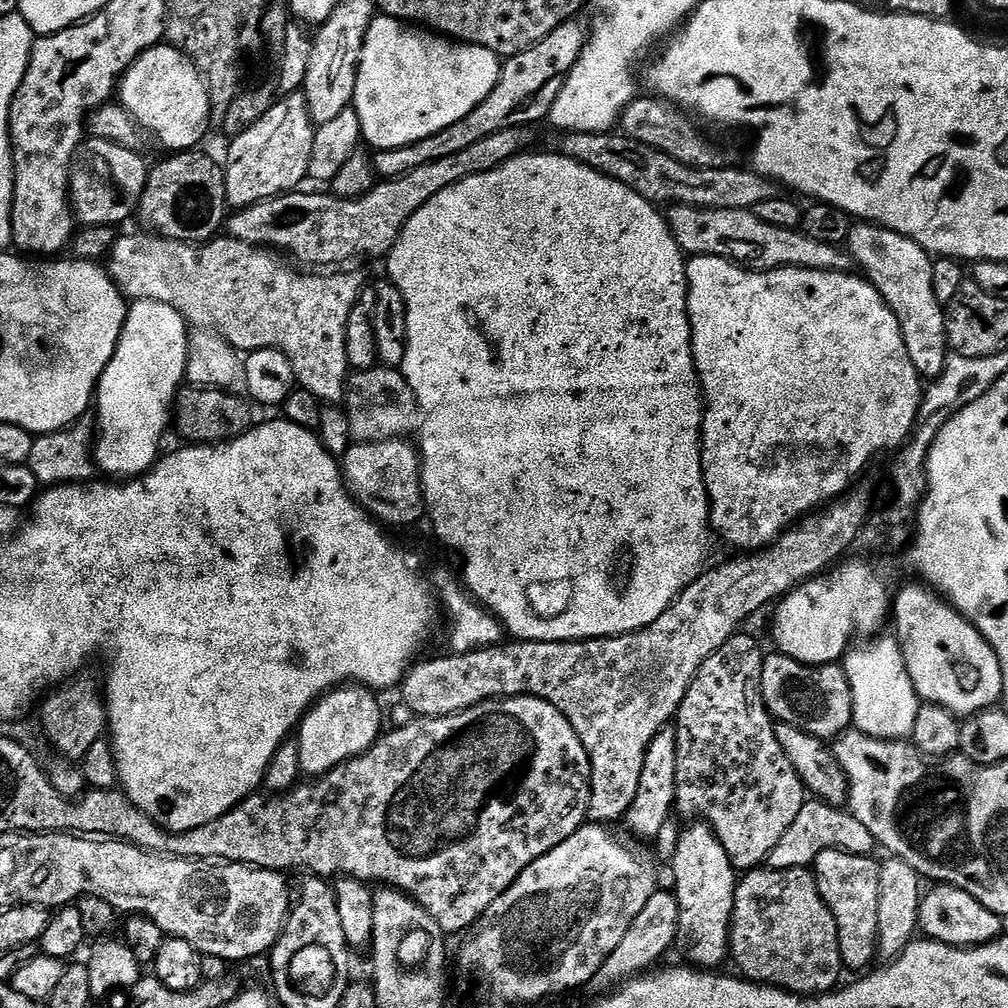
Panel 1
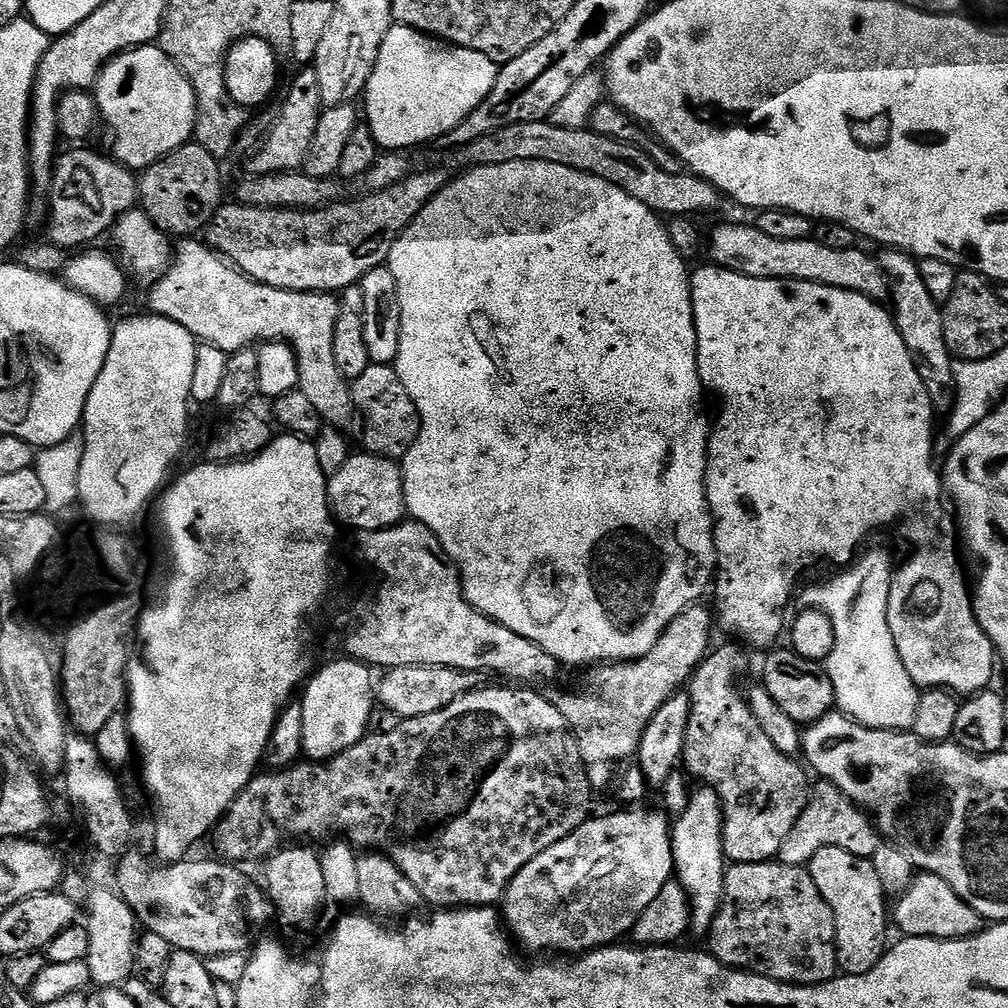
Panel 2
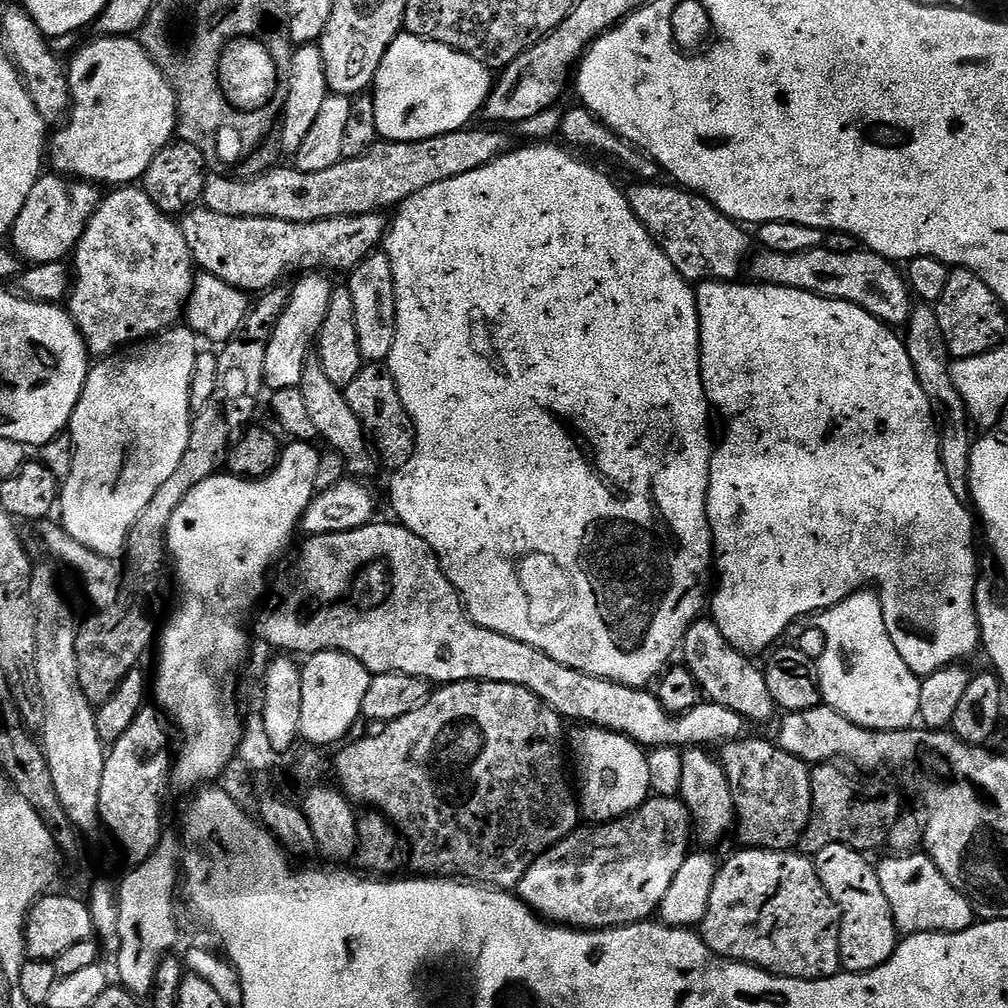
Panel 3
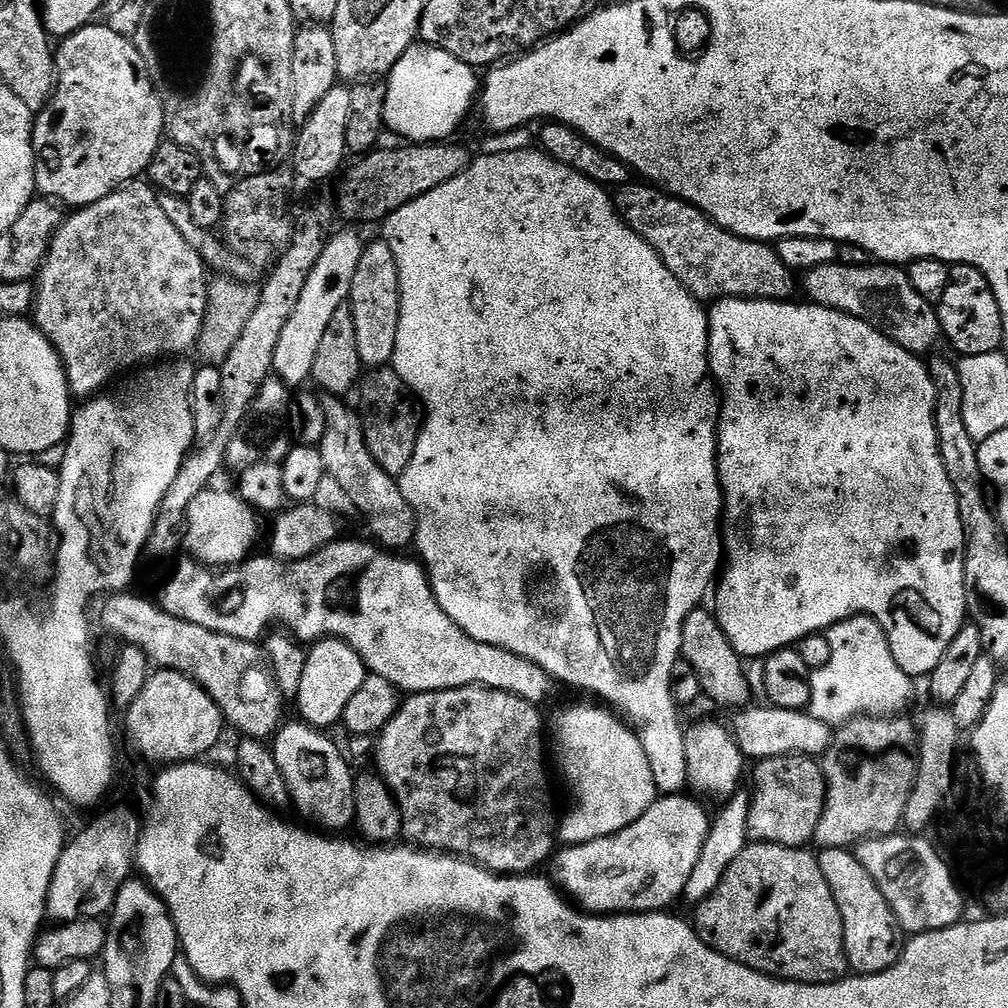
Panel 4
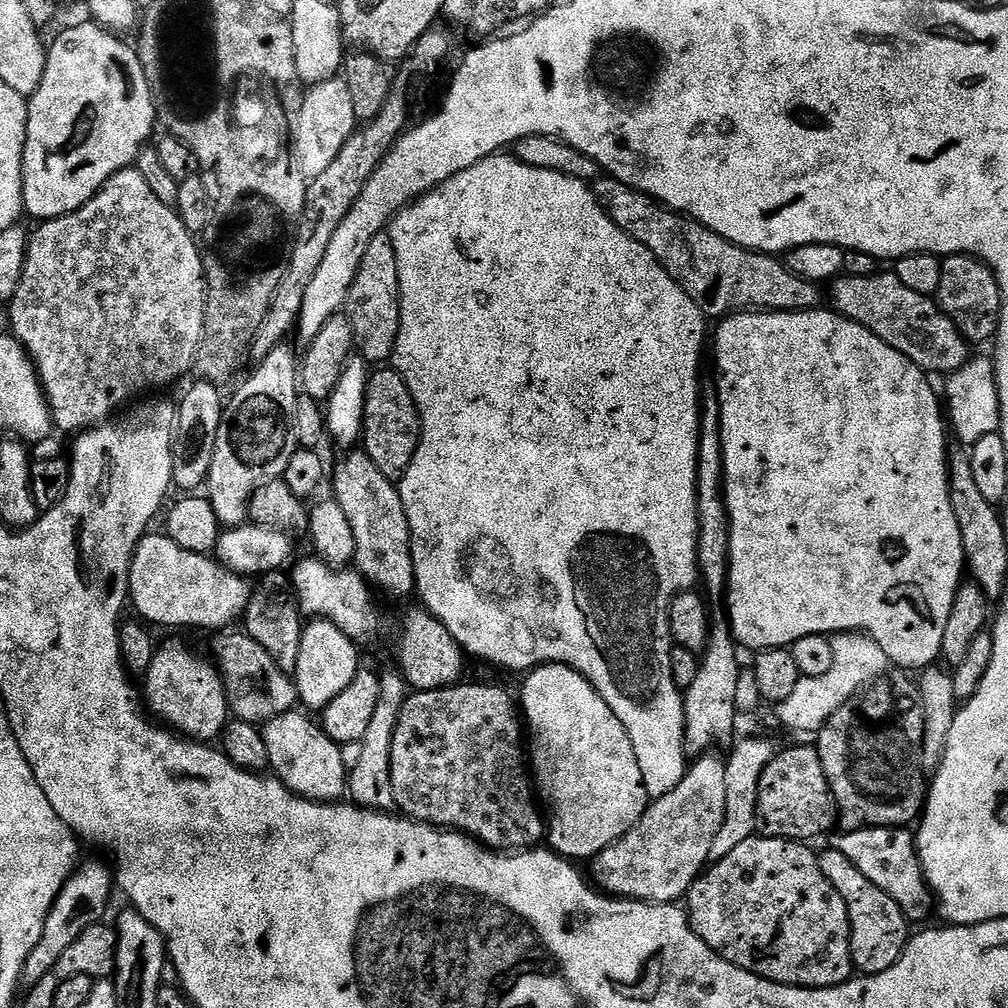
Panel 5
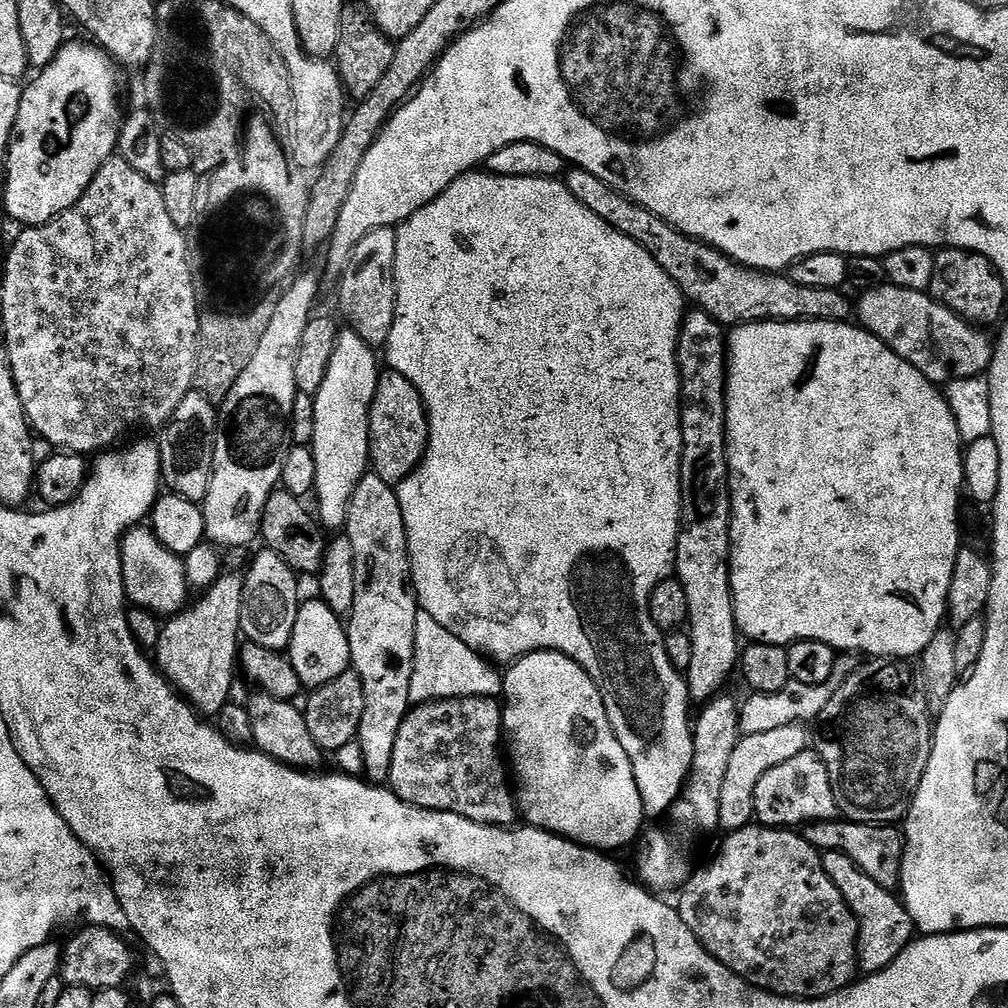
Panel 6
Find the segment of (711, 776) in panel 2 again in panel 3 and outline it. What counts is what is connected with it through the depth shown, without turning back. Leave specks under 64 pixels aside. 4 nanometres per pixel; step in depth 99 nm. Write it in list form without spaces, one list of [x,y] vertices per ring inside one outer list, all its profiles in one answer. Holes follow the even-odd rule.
[[[748,739],[727,741],[718,752],[720,765],[726,770],[726,778],[732,787],[741,845],[749,848],[769,848],[775,852],[795,849],[810,822],[812,813],[812,773],[809,765],[784,751],[773,741],[772,745],[768,740]]]

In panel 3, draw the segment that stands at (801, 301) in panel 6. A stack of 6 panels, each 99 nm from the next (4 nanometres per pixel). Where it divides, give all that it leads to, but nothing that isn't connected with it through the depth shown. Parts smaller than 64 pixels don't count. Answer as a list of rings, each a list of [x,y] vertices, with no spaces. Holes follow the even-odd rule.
[[[636,184],[632,189],[627,189],[630,210],[634,210],[638,222],[646,226],[662,254],[674,262],[674,270],[678,270],[684,280],[739,281],[740,271],[743,268],[745,271],[754,248],[753,237],[749,233],[748,237],[741,225],[719,212],[706,197],[679,186],[671,187],[667,188],[664,184]]]

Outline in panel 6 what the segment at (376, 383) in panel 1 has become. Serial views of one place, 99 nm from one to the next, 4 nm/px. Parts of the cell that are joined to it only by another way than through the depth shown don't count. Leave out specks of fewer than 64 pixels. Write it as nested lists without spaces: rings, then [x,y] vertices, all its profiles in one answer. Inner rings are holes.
[[[391,370],[379,373],[377,389],[369,408],[369,461],[371,471],[382,482],[401,484],[420,467],[428,448],[428,411],[418,390],[402,374]]]

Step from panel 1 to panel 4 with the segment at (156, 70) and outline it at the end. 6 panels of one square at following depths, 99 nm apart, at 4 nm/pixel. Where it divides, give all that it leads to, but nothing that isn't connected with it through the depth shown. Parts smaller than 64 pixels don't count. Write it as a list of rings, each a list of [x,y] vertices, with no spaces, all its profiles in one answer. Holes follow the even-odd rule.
[[[107,23],[86,24],[77,32],[71,32],[59,41],[54,55],[56,87],[52,99],[32,125],[36,192],[61,205],[69,204],[69,209],[79,210],[147,173],[158,146],[166,136],[163,106],[135,43],[115,32]]]

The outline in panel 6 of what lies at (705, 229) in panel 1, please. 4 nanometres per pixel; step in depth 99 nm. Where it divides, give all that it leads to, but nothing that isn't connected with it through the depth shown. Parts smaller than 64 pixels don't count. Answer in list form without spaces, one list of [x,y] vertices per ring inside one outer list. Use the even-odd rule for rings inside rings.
[[[885,282],[877,288],[861,291],[859,295],[860,301],[857,299],[854,304],[859,327],[865,328],[870,334],[886,342],[886,346],[890,346],[890,350],[894,350],[898,358],[914,365],[931,384],[943,386],[958,378],[974,378],[987,373],[994,347],[990,336],[988,340],[987,334],[984,333],[987,331],[983,327],[966,323],[961,316],[951,312],[944,304],[937,304],[928,292],[902,290],[902,286]]]

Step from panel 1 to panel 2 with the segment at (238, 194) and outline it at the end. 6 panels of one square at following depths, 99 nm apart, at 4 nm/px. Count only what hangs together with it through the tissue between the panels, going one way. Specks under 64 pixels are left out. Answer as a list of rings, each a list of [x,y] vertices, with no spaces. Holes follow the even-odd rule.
[[[312,66],[305,67],[297,74],[288,97],[285,98],[284,104],[282,103],[280,117],[274,130],[270,130],[270,138],[266,138],[263,146],[247,161],[247,164],[249,163],[247,171],[257,176],[265,176],[271,172],[297,171],[310,150],[310,138],[314,138],[314,130],[318,130],[318,118],[323,108],[316,69]]]

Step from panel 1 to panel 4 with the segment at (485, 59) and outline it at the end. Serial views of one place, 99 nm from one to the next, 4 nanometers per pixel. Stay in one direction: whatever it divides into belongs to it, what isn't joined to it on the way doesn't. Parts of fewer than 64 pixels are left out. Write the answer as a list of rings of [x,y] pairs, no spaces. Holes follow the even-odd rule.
[[[412,44],[386,74],[386,110],[384,127],[412,144],[444,142],[460,128],[472,104],[478,100],[478,72],[466,62],[454,58],[432,44]]]

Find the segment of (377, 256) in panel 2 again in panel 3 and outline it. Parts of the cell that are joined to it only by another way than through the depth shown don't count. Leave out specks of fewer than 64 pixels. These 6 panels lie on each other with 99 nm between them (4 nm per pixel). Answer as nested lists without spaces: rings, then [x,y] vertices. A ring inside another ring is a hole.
[[[193,206],[183,213],[179,225],[186,238],[186,246],[190,246],[195,267],[201,273],[218,278],[245,294],[263,294],[277,287],[287,272],[312,274],[323,270],[328,274],[351,273],[353,268],[383,245],[390,231],[390,220],[386,217],[379,212],[371,212],[361,216],[339,216],[329,220],[315,220],[309,224],[295,224],[274,218],[230,218],[230,214],[214,214],[203,206]]]

